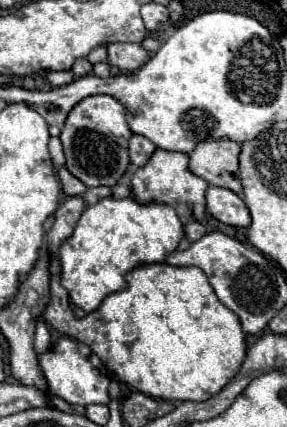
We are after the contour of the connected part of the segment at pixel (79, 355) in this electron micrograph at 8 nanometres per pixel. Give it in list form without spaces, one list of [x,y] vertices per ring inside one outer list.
[[[60,337],[58,343],[40,355],[40,367],[48,381],[48,391],[58,395],[60,399],[72,405],[92,405],[92,403],[110,403],[108,387],[110,387],[110,373],[104,363],[92,353],[92,349],[72,337]]]

